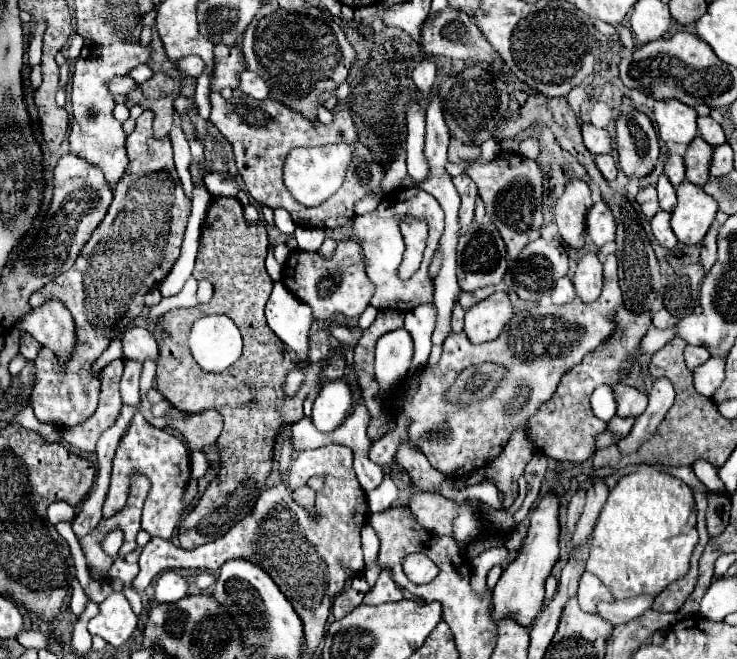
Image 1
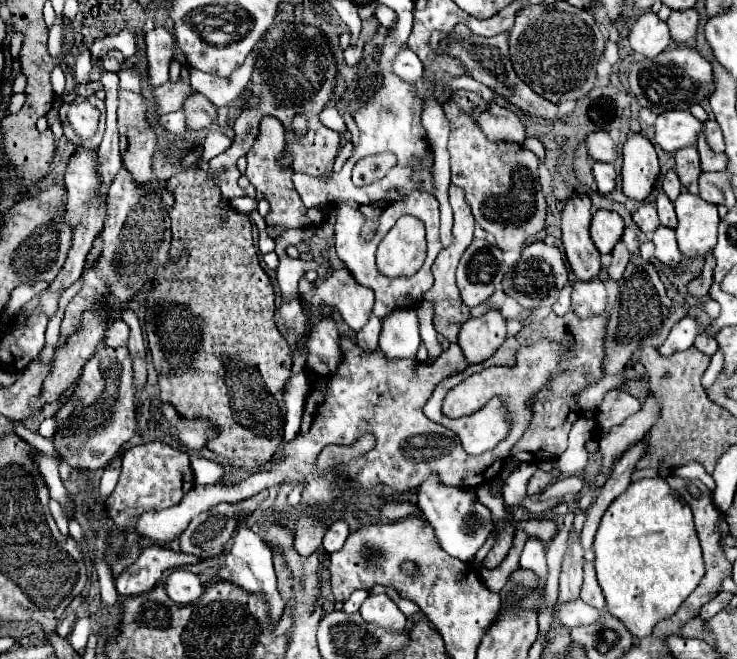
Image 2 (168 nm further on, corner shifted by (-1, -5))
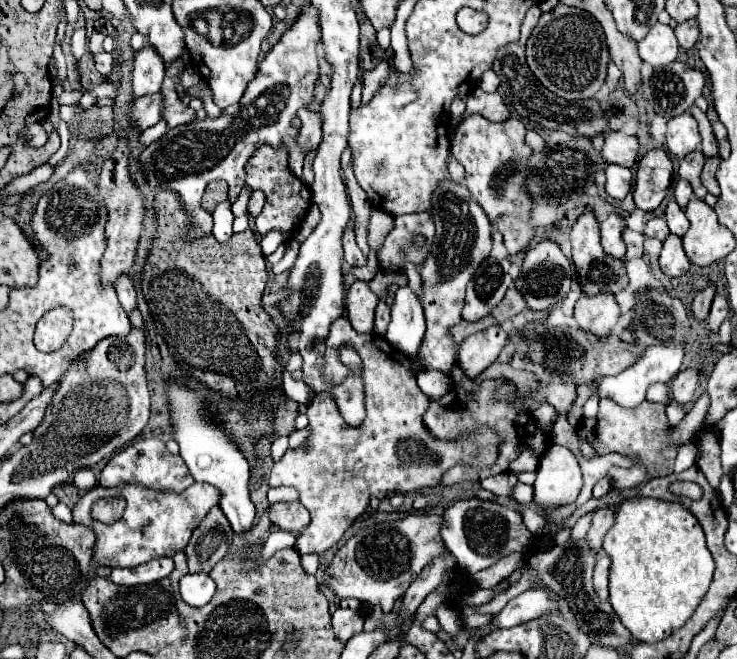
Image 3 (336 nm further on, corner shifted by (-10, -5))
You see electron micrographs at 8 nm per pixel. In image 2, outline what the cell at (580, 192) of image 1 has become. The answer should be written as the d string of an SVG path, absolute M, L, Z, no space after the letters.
M578 193L562 209L562 245L576 279L596 279L602 267L600 253L588 235L590 207L590 197Z

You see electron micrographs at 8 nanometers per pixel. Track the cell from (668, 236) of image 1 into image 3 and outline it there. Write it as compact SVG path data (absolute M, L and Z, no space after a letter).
M669 235L663 243L663 251L659 255L659 267L667 277L681 277L689 269L689 259L683 251L681 239L675 235Z

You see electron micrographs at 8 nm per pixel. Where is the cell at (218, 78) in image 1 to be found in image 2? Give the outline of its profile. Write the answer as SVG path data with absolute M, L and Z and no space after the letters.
M180 79L176 83L164 83L160 87L154 89L154 97L158 101L158 111L160 115L164 113L172 113L184 107L184 101L194 93L194 89L190 87L190 79Z

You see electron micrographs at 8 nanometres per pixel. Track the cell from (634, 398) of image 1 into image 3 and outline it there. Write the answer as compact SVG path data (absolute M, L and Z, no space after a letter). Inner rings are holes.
M601 399L597 417L583 419L581 425L577 427L577 435L591 443L591 447L595 449L595 455L607 455L607 453L633 455L637 457L637 465L643 465L647 469L649 477L665 477L673 473L677 445L667 441L669 431L671 431L671 425L667 421L663 403L643 401L635 409L625 409L613 403L611 399ZM591 423L595 425L591 427Z

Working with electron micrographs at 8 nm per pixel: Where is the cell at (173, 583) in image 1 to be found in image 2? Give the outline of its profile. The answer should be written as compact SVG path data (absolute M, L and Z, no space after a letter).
M176 569L166 579L166 593L174 603L188 605L202 595L202 581L188 569Z

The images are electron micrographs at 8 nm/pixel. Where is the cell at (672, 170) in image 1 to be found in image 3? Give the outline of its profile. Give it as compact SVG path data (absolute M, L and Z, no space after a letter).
M679 179L679 181L675 183L675 189L673 189L673 195L675 195L675 201L679 203L679 207L681 207L681 209L685 209L685 207L687 207L687 203L689 203L689 199L693 197L693 191L691 191L691 185L689 185L687 181Z

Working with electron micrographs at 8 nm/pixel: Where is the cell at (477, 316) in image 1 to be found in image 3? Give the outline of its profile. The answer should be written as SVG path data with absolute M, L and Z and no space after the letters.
M499 325L467 337L459 347L459 367L467 377L475 379L491 363L497 361L501 349L505 347L505 341L507 333Z

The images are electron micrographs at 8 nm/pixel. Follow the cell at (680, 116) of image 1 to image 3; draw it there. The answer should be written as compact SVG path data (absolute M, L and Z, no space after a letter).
M683 113L667 123L667 147L671 155L685 157L699 145L701 145L701 135L697 131L697 123L691 113Z

